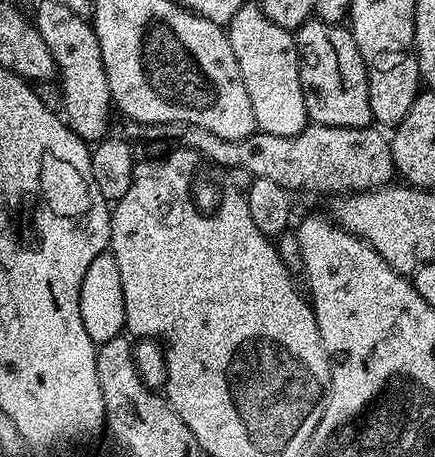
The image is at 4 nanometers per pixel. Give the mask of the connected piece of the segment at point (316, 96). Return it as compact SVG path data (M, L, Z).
M311 17L298 28L294 44L298 47L300 85L307 120L333 127L371 126L374 114L368 93L368 73L349 26Z

